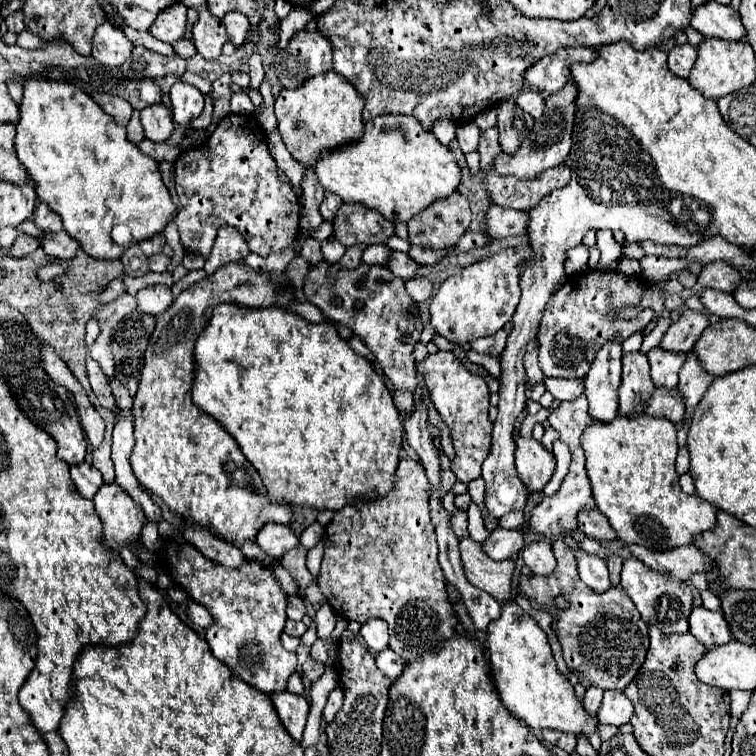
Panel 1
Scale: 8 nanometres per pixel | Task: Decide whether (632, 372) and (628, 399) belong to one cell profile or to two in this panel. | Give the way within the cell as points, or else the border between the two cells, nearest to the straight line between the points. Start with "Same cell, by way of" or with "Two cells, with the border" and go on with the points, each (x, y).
Same cell, by way of (627, 398)

